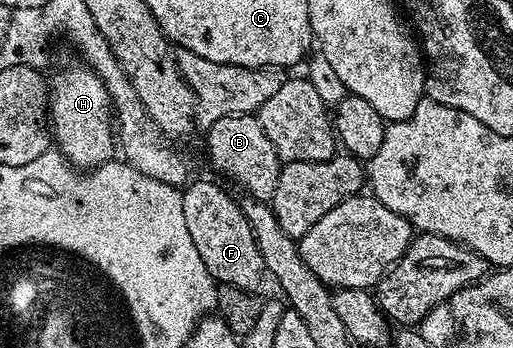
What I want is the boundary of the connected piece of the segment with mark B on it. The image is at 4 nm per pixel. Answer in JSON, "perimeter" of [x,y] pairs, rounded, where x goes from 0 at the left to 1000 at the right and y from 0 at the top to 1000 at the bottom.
{"perimeter":[[[446,330],[429,336],[398,391],[409,468],[433,503],[474,537],[478,557],[522,578],[538,543],[546,460],[530,405],[515,382],[507,348],[495,330]]]}

